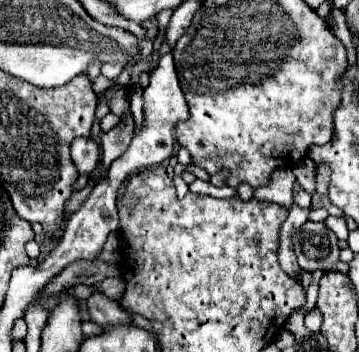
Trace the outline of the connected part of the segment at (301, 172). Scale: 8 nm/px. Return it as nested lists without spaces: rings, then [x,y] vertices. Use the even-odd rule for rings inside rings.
[[[304,159],[298,167],[294,167],[294,175],[298,179],[298,183],[308,191],[308,193],[314,193],[314,177],[316,177],[316,165],[310,161],[310,159]]]

